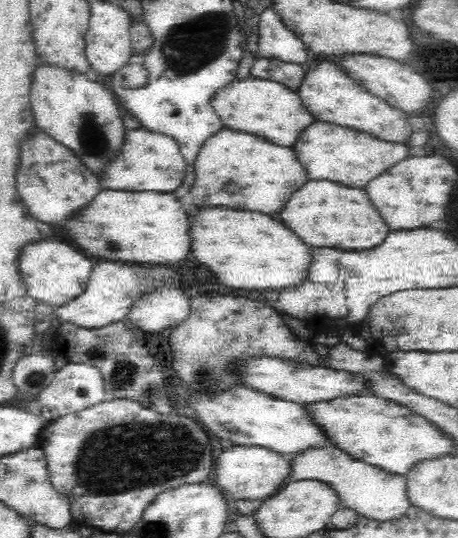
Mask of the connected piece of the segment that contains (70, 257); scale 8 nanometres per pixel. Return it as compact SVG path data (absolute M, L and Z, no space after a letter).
M52 239L42 241L28 241L16 257L16 272L20 281L26 288L26 294L34 298L38 303L50 305L64 305L78 293L82 293L84 283L88 279L88 273L92 269L95 260L90 259L84 253L78 252L72 246Z

